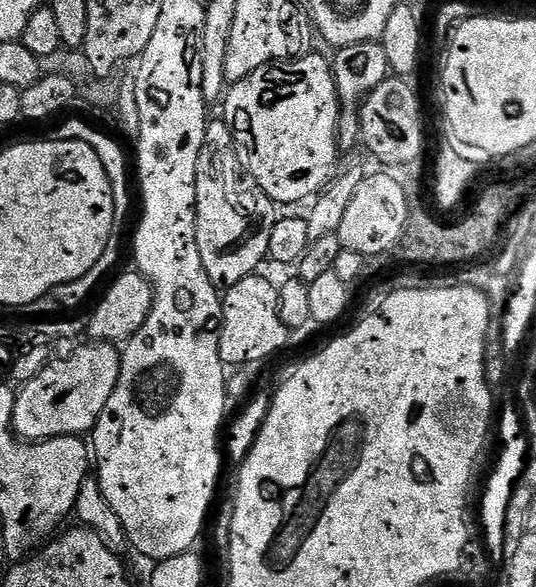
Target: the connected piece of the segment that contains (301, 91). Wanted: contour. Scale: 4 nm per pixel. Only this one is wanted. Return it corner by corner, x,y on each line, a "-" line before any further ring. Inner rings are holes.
306,55
304,57
295,57
288,61
275,61
272,65
259,67
259,71
251,71
251,75
247,75
247,79
232,82
223,97
223,106
225,105
223,120
229,124
229,129
233,133
233,139
236,141
238,150
240,150
244,160
247,162
247,168
251,176
257,180
261,190
281,207
284,207
284,205
293,205
296,201
307,200
306,202
308,202
314,195
320,194
321,190
329,184
331,178
334,176
335,170
338,168
337,153
339,154
339,146
337,144
337,120
341,114
341,102
337,100
333,66
328,56
313,56
314,55

